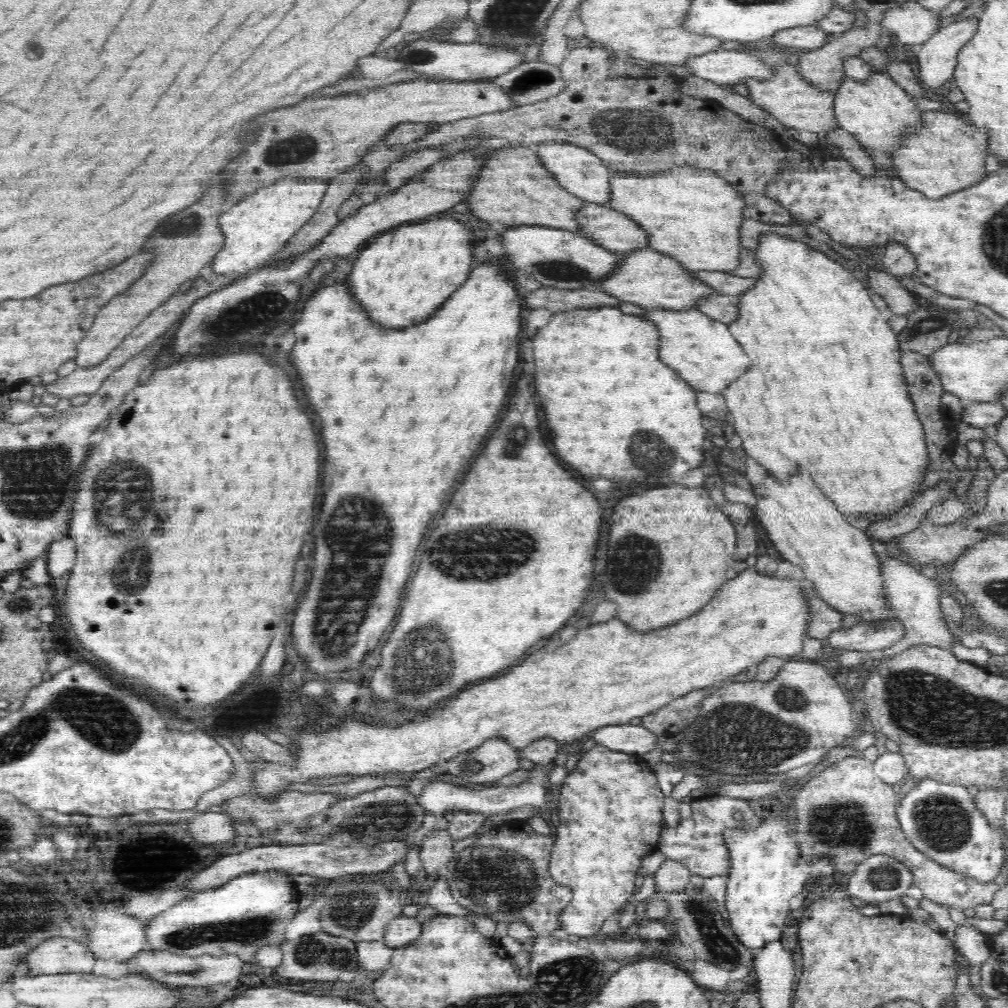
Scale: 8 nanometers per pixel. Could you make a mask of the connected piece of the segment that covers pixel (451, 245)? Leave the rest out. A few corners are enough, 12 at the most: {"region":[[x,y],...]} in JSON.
{"region":[[432,218],[382,232],[352,272],[390,326],[466,282],[472,232]]}

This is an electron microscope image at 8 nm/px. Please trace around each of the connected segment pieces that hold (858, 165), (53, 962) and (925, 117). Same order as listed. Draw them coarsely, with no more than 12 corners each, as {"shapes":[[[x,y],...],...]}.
{"shapes":[[[850,132],[826,133],[828,146],[840,150],[862,176],[876,174],[872,157]],[[50,938],[23,956],[30,976],[92,972],[81,939]],[[944,109],[886,152],[938,199],[985,178],[986,127]]]}

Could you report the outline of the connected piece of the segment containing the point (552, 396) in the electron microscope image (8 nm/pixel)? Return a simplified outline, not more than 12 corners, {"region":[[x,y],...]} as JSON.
{"region":[[560,312],[534,344],[558,456],[674,484],[704,462],[696,392],[653,322]]}

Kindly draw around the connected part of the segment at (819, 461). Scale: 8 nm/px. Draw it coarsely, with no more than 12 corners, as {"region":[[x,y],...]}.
{"region":[[768,232],[724,398],[770,476],[872,523],[930,464],[897,334]]}

